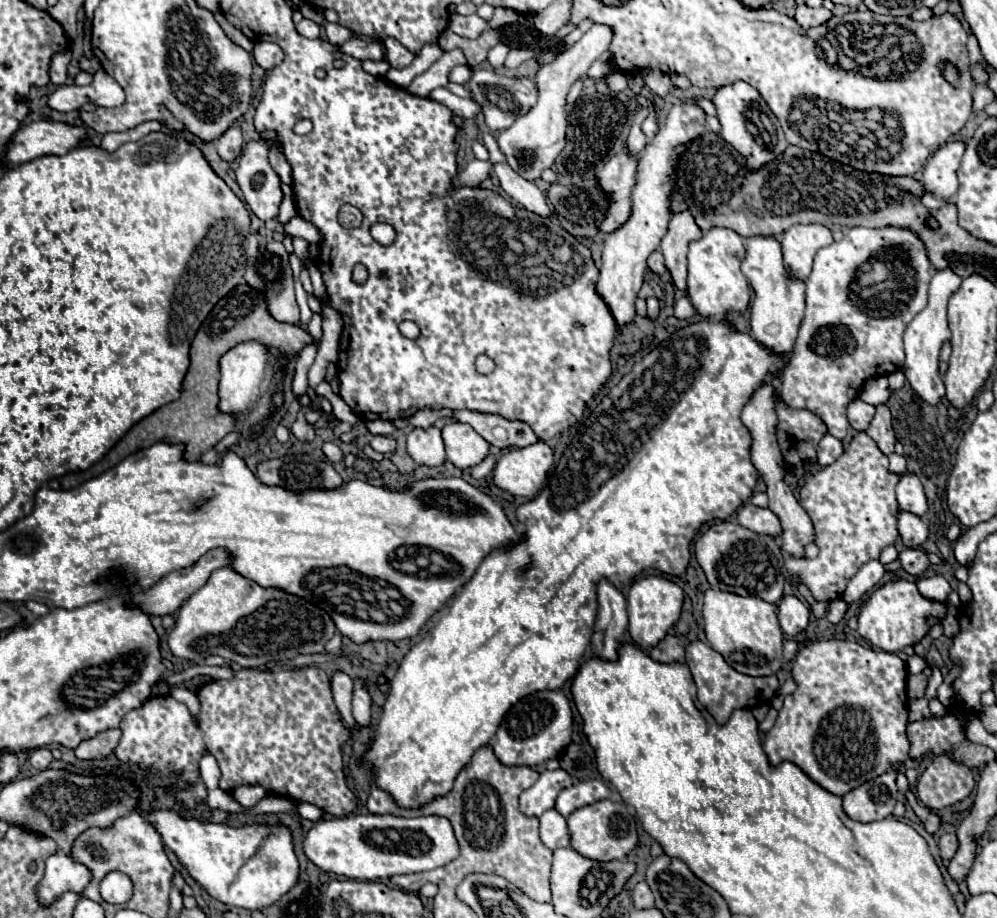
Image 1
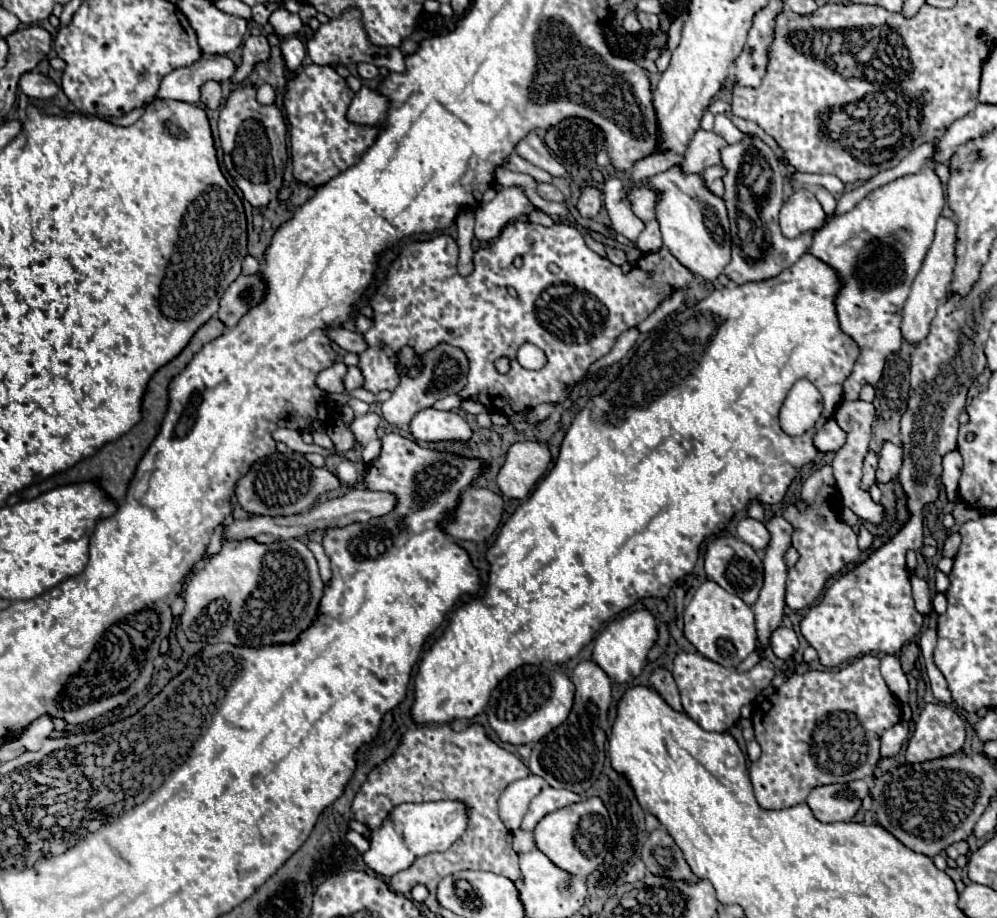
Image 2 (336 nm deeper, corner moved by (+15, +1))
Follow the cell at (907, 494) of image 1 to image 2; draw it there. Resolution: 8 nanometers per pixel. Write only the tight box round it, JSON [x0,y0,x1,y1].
[877,442,903,482]

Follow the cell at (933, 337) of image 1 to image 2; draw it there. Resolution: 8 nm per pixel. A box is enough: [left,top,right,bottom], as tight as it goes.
[901,216,957,344]

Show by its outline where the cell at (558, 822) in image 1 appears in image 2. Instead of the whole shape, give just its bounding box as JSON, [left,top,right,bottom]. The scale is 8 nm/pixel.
[513,830,535,854]

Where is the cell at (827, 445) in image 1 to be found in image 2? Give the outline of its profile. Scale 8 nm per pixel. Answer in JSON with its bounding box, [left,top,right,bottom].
[813,418,847,452]

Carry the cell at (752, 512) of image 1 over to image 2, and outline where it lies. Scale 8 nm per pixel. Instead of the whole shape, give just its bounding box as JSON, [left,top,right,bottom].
[737,518,769,550]

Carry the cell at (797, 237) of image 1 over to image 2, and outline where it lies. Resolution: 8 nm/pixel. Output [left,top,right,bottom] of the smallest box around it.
[781,188,825,238]

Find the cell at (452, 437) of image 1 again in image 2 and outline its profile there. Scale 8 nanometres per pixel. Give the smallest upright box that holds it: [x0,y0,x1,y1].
[409,408,471,442]

